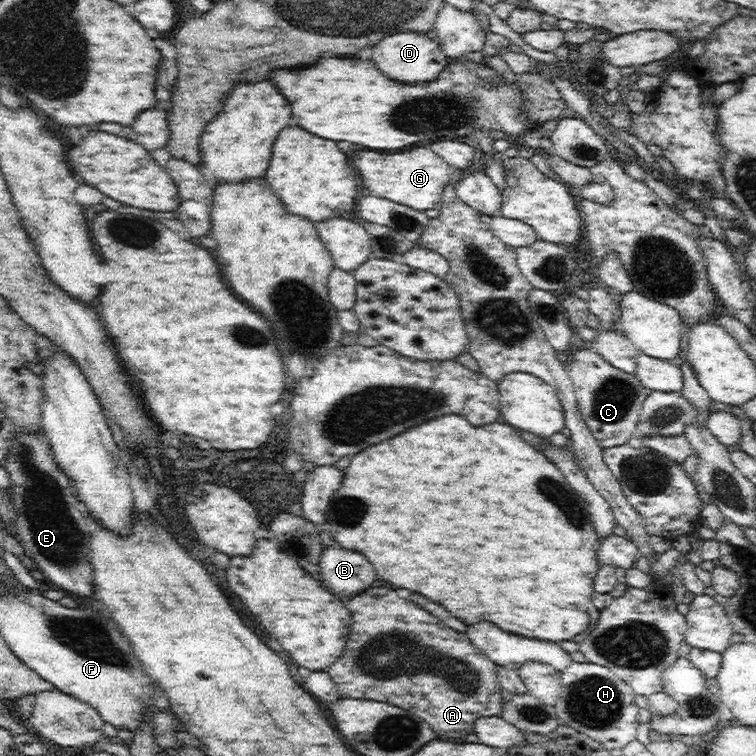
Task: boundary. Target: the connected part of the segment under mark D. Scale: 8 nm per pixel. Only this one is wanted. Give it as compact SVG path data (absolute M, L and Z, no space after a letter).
M404 31L386 36L378 46L372 48L372 60L378 68L394 80L400 82L426 82L436 81L442 69L448 65L449 59L441 48L436 37L431 34Z

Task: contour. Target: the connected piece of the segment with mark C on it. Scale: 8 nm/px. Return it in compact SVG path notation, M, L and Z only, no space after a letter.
M594 348L573 352L567 373L572 378L573 390L587 428L598 439L602 448L623 445L637 432L643 403L649 391L642 386L635 373L627 373L606 362Z

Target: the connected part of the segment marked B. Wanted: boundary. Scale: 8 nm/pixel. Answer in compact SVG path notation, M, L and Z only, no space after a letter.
M334 542L321 552L320 572L330 590L344 596L354 596L372 586L376 578L374 566L364 554L356 550L344 550Z

